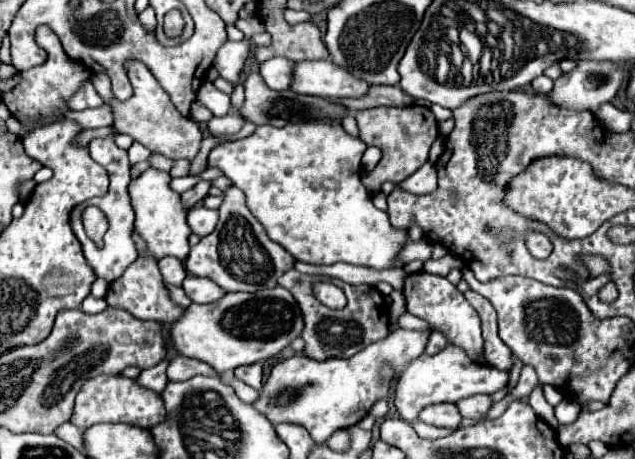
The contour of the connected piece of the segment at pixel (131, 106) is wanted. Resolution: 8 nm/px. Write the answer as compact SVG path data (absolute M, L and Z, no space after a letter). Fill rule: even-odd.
M131 58L125 62L125 70L131 80L134 93L127 102L111 100L113 112L115 112L113 126L117 128L117 132L129 134L133 140L141 142L151 152L163 154L171 160L181 160L181 158L193 160L195 154L199 152L199 144L201 144L201 132L199 132L197 122L193 122L191 118L179 116L179 110L171 102L169 94L161 90L159 82L153 78L152 73L142 62ZM179 118L181 118L181 124L179 124Z

